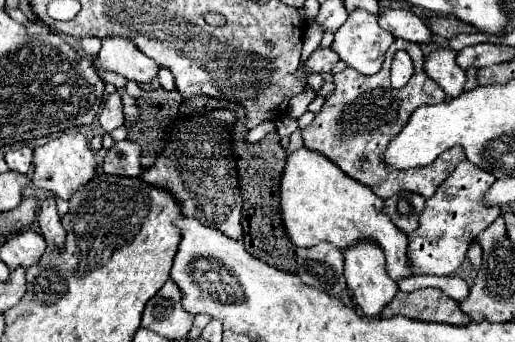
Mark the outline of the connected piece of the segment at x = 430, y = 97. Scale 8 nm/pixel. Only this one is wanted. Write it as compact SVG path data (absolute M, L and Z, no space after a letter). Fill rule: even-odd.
M396 38L392 42L392 46L388 48L384 64L378 74L364 76L364 74L356 72L354 68L346 68L346 70L334 74L334 86L336 86L334 92L326 98L326 104L314 116L314 122L308 128L302 128L304 146L324 154L334 164L338 164L346 174L350 174L354 180L370 186L378 198L386 200L402 190L416 192L424 198L432 198L436 188L450 176L450 172L462 160L466 160L464 150L460 146L452 146L436 162L432 162L428 166L410 168L410 170L392 170L382 158L388 144L406 126L406 122L408 122L412 110L416 110L416 106L440 104L446 96L444 90L440 88L440 84L434 82L426 74L424 52L414 42L404 42L402 38ZM398 50L406 50L410 54L410 58L414 62L414 76L410 78L410 82L404 88L394 90L390 86L390 62Z

